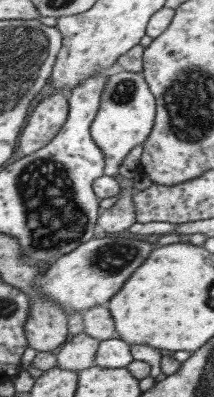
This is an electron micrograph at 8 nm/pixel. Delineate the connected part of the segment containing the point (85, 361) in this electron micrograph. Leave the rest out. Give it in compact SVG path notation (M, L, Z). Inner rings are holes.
M84 332L73 334L69 341L65 341L55 355L56 366L79 373L94 365L95 353L100 343Z

